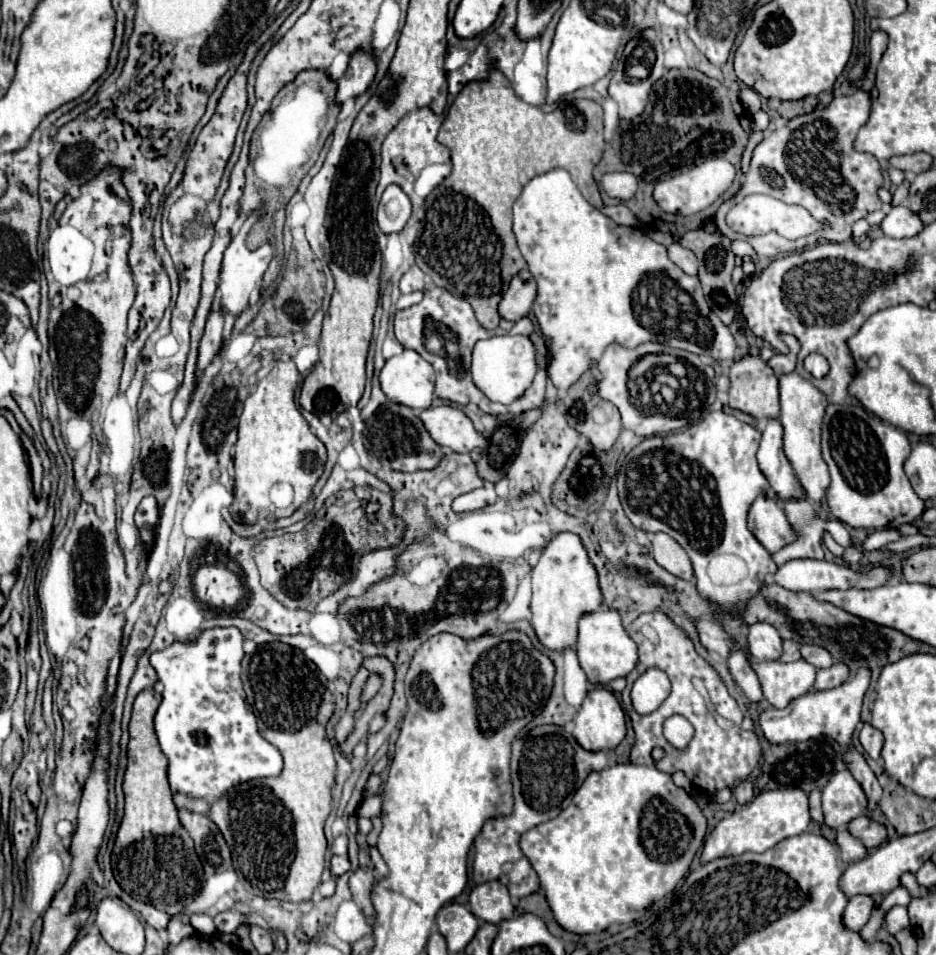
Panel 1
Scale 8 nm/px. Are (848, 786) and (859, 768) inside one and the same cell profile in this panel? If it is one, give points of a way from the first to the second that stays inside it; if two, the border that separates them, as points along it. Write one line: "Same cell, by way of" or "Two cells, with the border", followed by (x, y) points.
Two cells, with the border (846, 767), (864, 790), (867, 797), (868, 813)

